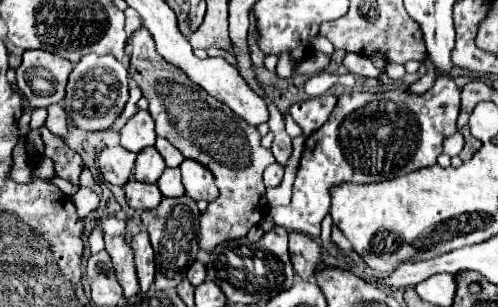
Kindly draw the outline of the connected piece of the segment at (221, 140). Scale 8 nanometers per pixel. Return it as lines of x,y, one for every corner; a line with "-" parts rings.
146,28
132,34
130,62
136,66
132,78
150,102
148,110
156,122
156,134
176,146
184,158
204,164
214,174
220,196
210,202
208,210
200,216
200,248
212,252
218,242
246,236
266,212
268,202
262,172
274,162
272,152
260,144
260,132
254,126
246,126
228,106
210,98
210,94
194,84
178,66
166,62
156,52
154,38

